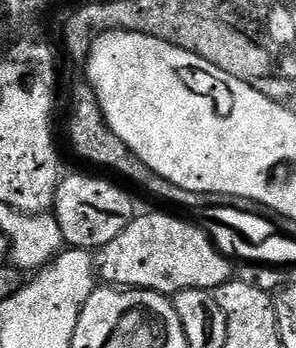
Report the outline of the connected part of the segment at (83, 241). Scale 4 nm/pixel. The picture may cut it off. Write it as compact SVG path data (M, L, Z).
M72 174L61 177L60 187L56 189L54 216L62 228L62 236L69 247L80 252L96 252L100 247L110 244L118 232L122 232L130 225L134 217L132 198L124 190L119 190L112 182L104 178L91 178L88 174Z

